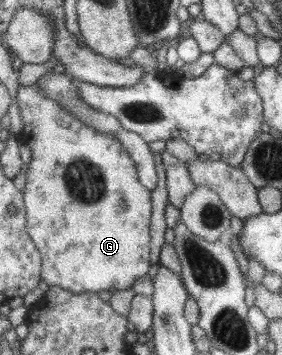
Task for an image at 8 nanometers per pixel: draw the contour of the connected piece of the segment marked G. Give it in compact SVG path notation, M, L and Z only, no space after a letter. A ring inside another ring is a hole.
M19 84L17 103L24 126L17 138L30 148L32 156L23 191L26 227L42 258L42 280L49 286L61 287L74 293L99 293L101 290L109 291L109 288L131 289L133 283L147 275L151 267L150 190L141 184L133 159L112 134L85 126L61 109L55 101L45 97L36 84ZM71 168L77 168L81 176L71 176Z

